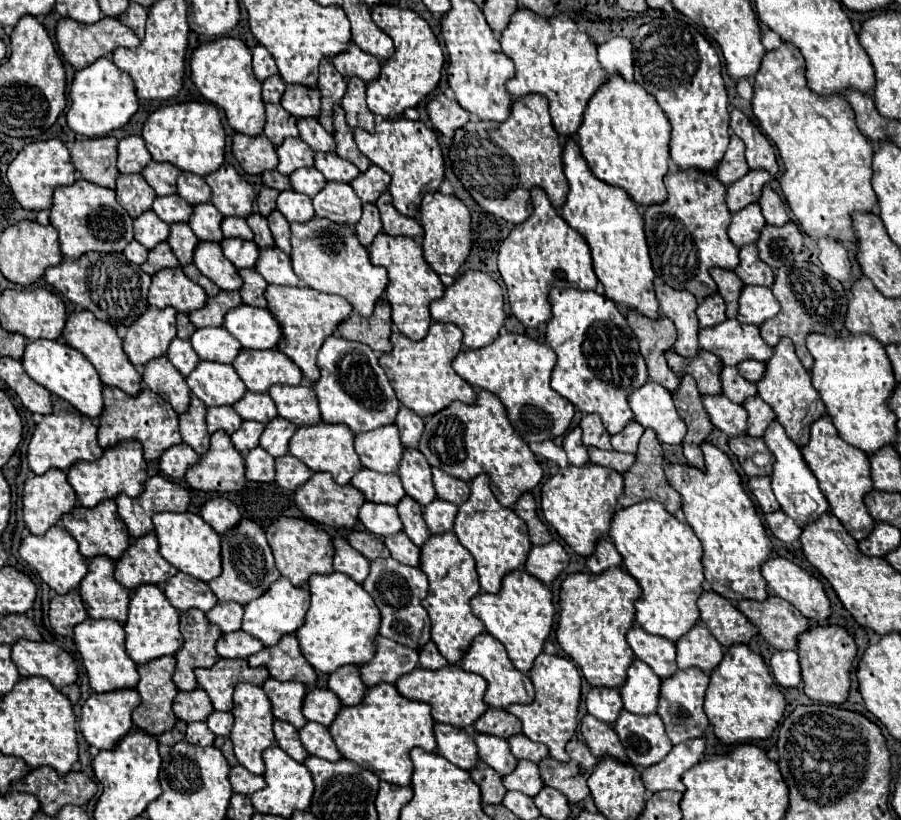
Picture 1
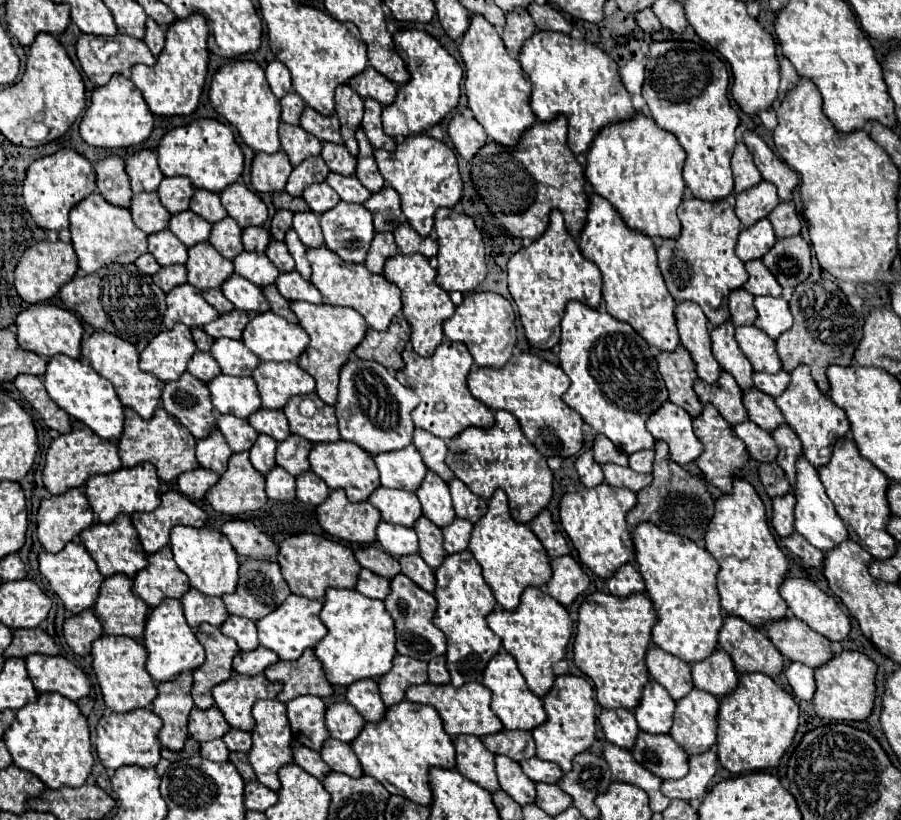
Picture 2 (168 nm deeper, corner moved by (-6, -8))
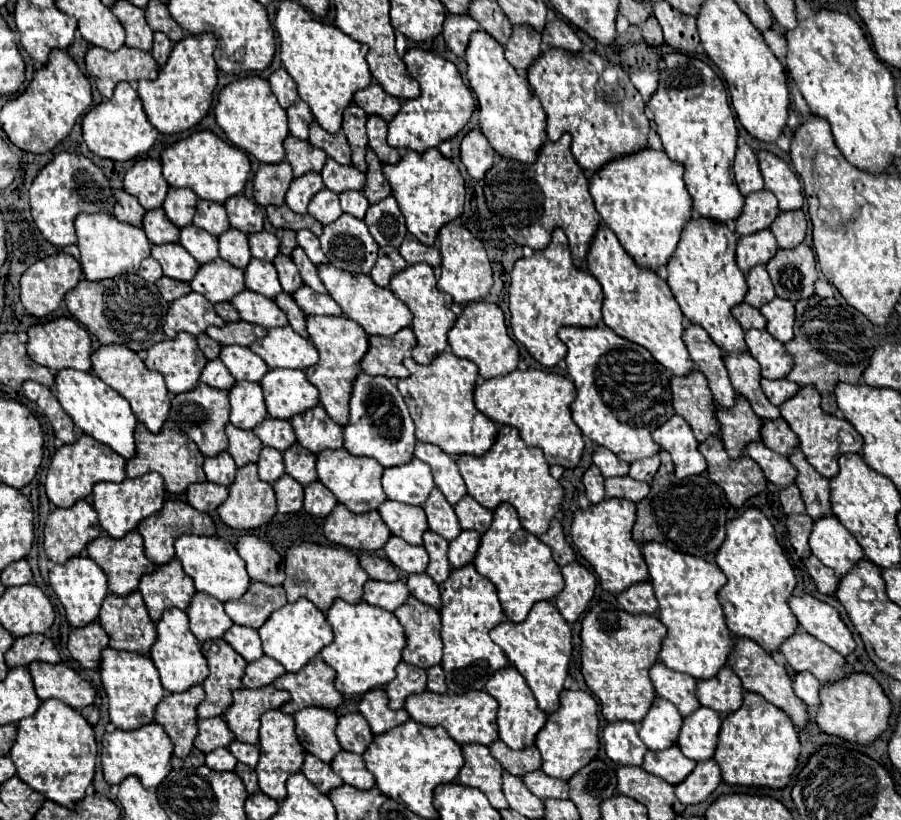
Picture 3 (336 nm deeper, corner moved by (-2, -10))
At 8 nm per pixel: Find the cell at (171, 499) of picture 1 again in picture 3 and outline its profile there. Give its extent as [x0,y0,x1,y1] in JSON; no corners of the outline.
[138,500,214,564]

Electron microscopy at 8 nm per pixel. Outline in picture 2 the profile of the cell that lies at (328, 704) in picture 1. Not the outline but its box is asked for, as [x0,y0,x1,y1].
[326,702,366,744]

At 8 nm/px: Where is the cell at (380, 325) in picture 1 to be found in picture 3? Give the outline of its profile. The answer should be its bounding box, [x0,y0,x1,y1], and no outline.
[360,328,416,378]

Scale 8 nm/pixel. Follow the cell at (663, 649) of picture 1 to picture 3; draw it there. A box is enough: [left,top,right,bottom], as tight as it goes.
[650,662,700,716]

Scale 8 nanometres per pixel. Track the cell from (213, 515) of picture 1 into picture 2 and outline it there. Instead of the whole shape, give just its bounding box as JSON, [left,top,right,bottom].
[222,520,278,562]

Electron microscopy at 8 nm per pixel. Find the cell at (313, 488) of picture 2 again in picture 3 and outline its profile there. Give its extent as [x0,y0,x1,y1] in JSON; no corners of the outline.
[304,480,338,518]

